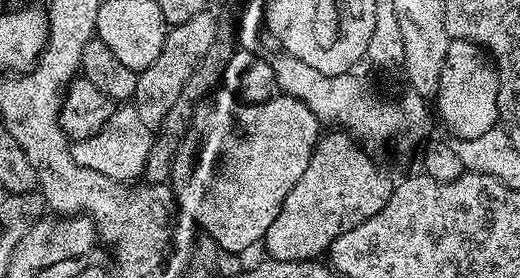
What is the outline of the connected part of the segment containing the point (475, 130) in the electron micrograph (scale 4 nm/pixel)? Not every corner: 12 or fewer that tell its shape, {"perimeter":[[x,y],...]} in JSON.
{"perimeter":[[449,42],[434,96],[456,139],[497,126],[497,70],[483,47]]}

